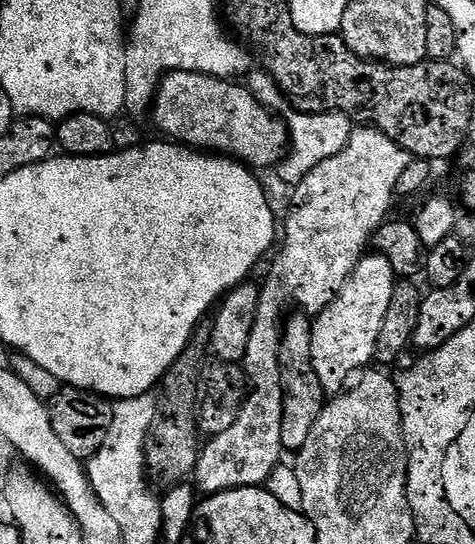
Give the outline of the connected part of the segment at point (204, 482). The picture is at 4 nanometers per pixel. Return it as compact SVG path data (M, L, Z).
M360 126L353 131L342 151L314 166L314 170L291 189L292 205L288 208L288 217L282 220L284 249L260 288L258 314L254 314L254 330L250 330L250 342L246 342L242 361L244 375L248 378L248 395L234 426L211 437L201 447L194 473L195 487L201 493L259 488L267 485L272 471L281 463L284 391L278 350L287 308L297 304L301 313L319 314L334 302L358 262L369 251L372 235L389 219L398 177L412 159L405 148L399 148L386 134L371 126Z

